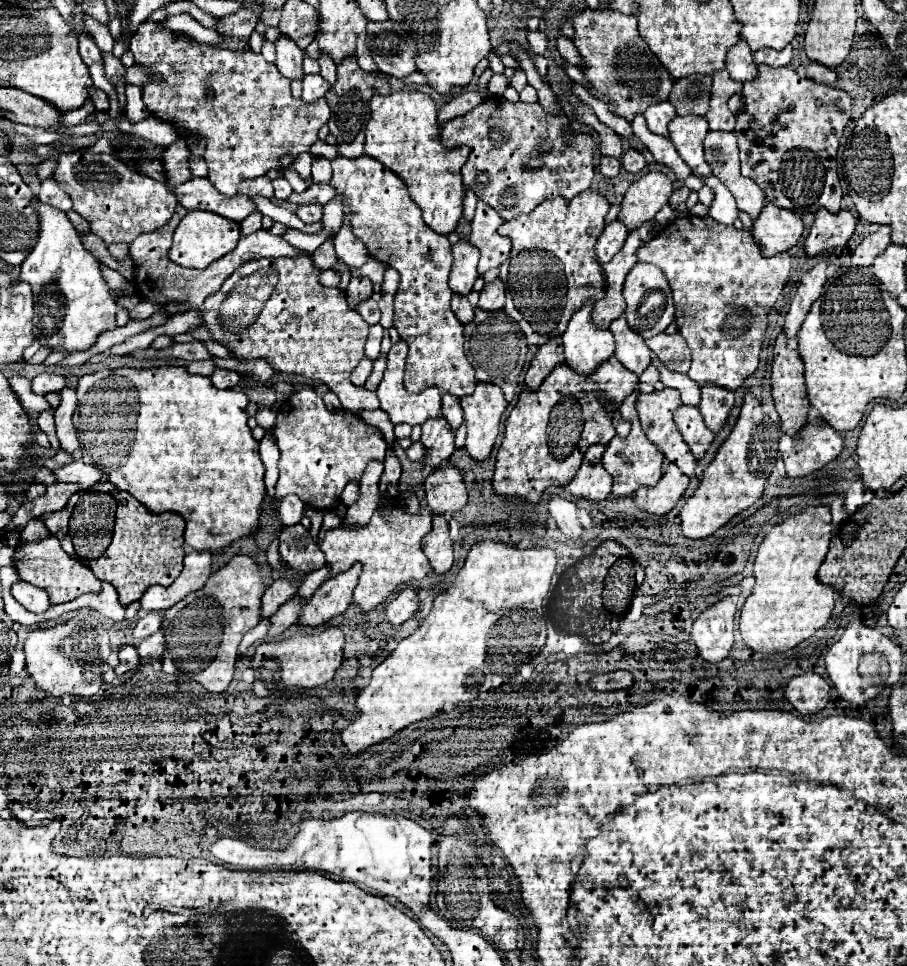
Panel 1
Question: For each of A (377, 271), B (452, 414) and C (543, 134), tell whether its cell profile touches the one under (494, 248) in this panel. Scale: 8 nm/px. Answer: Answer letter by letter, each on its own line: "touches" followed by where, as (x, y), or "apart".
A: apart
B: apart
C: touches (492, 208)

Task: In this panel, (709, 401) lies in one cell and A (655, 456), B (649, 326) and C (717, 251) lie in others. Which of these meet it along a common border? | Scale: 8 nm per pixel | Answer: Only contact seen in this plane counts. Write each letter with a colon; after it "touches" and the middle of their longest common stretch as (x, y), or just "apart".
A: apart
B: apart
C: touches (719, 387)

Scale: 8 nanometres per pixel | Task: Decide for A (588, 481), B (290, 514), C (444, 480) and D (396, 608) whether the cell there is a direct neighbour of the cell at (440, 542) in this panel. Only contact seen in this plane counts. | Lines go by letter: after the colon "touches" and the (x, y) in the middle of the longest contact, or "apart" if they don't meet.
A: apart
B: apart
C: touches (441, 515)
D: apart

